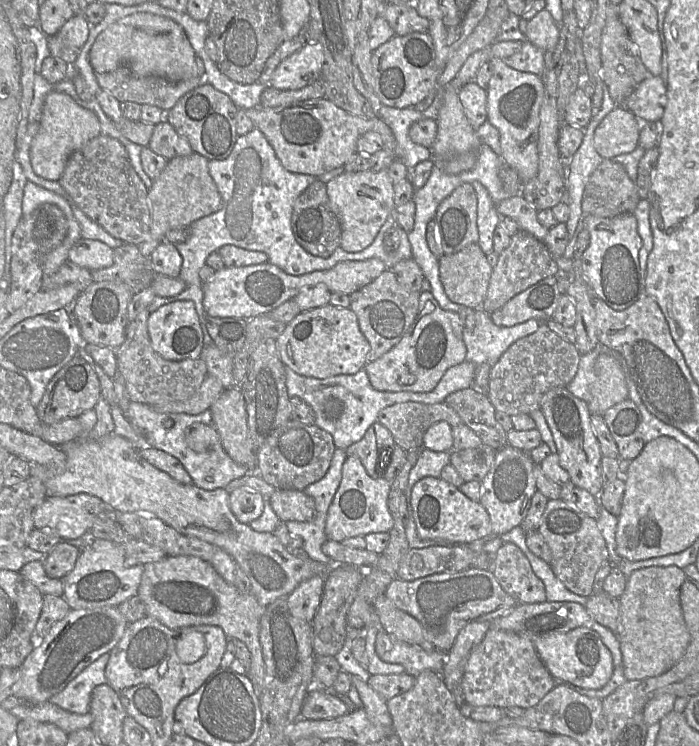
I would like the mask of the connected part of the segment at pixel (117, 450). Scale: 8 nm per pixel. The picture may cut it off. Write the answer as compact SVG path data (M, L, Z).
M94 409L84 412L79 419L84 435L68 445L63 445L65 461L62 465L43 466L31 464L30 476L42 481L48 496L65 497L79 493L95 496L105 502L111 509L118 512L133 512L151 515L162 520L178 532L199 538L214 544L231 555L245 572L253 587L253 594L259 604L267 607L277 598L289 596L303 581L314 576L324 578L336 567L337 564L324 564L311 558L302 559L286 551L274 533L260 533L254 531L249 524L241 523L232 513L229 506L229 492L224 488L206 491L195 485L183 485L172 479L166 472L154 467L144 460L138 452L138 446L115 434L102 440L87 438L97 422Z

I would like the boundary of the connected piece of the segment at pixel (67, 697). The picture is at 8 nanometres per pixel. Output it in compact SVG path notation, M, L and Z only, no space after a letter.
M105 653L87 666L58 694L50 698L50 702L76 714L89 712L93 689L107 683L105 668L110 654Z

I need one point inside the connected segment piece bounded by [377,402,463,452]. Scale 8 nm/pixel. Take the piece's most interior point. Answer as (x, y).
(407, 422)

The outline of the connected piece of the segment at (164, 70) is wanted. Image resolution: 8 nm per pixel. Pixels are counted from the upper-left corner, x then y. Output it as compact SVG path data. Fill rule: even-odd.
M149 12L134 13L109 25L93 43L90 62L96 73L111 72L127 65L138 76L159 76L172 82L199 76L196 53L184 29L169 18Z

